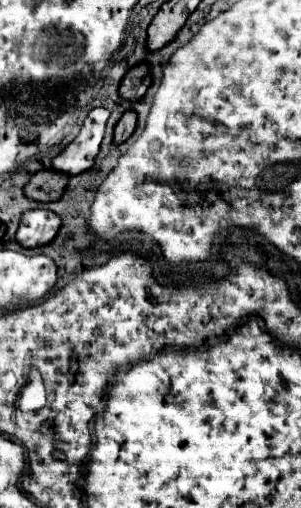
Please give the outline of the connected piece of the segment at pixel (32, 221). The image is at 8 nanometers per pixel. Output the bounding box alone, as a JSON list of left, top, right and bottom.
[17,210,61,248]

